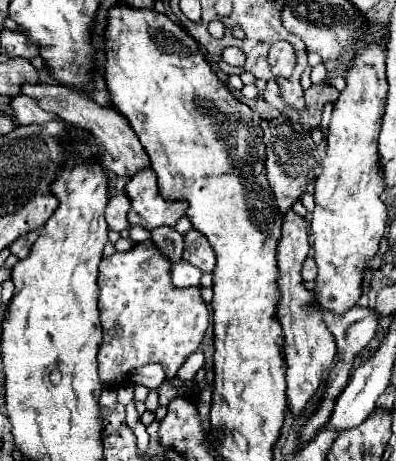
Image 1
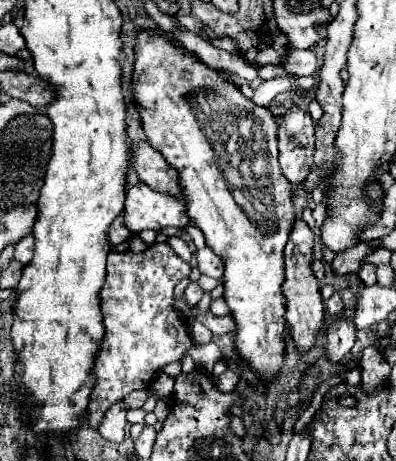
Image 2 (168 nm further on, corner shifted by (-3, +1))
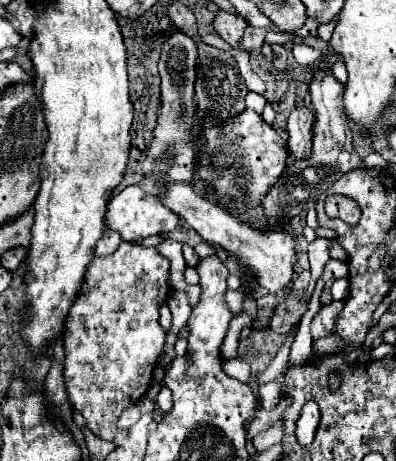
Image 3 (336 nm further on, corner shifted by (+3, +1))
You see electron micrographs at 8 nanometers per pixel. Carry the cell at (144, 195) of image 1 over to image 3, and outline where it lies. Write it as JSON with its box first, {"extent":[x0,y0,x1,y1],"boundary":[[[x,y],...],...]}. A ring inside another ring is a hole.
{"extent":[104,185,178,241],"boundary":[[[130,185],[122,189],[118,195],[114,195],[108,203],[108,211],[104,215],[104,223],[108,229],[118,231],[124,241],[142,241],[150,235],[160,235],[160,233],[170,233],[178,227],[178,215],[174,215],[168,207],[160,203],[156,195],[150,195],[142,191],[138,185]]]}

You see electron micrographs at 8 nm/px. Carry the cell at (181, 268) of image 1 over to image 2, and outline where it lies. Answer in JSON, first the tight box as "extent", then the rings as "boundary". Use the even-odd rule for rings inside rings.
{"extent":[184,283,202,305],"boundary":[[[190,283],[188,287],[186,287],[186,291],[184,291],[184,297],[186,297],[186,301],[190,303],[190,305],[196,305],[200,299],[202,299],[202,287],[198,285],[198,283]]]}

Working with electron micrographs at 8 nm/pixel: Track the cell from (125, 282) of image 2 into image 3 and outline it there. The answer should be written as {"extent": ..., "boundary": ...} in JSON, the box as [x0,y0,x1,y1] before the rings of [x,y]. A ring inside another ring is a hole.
{"extent":[64,243,170,441],"boundary":[[[120,243],[118,251],[108,255],[108,257],[94,257],[92,263],[88,265],[86,269],[86,275],[84,275],[84,283],[82,283],[82,289],[78,291],[70,311],[68,311],[68,317],[66,317],[66,325],[64,325],[64,381],[66,381],[66,393],[68,393],[68,399],[72,403],[72,407],[86,419],[86,425],[88,429],[98,435],[100,439],[106,439],[106,441],[114,441],[116,437],[116,421],[120,417],[120,413],[134,405],[136,401],[140,401],[142,395],[146,395],[150,383],[152,383],[152,371],[156,367],[156,361],[160,359],[162,355],[162,345],[164,345],[164,339],[166,339],[166,331],[160,327],[158,323],[158,309],[160,305],[168,299],[170,295],[170,285],[168,285],[168,273],[170,273],[170,263],[164,255],[158,253],[156,247],[142,247],[138,243]]]}

